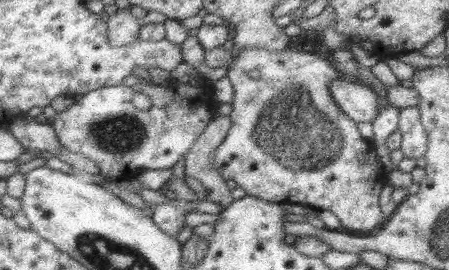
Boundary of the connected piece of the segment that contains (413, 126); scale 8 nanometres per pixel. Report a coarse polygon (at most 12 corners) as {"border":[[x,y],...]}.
{"border":[[418,106],[398,109],[400,150],[425,157],[428,132]]}

